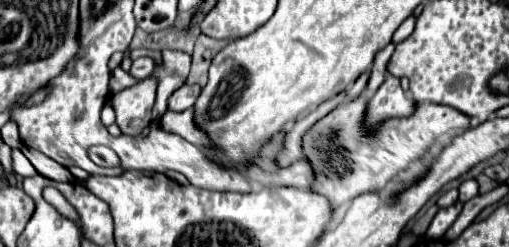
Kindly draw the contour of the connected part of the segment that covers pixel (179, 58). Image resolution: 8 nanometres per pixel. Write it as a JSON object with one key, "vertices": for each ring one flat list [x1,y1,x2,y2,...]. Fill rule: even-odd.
{"vertices":[[163,50,161,52,163,66,157,68,155,76,160,88,160,97,157,96,153,106,153,120,161,118,167,111,168,99,187,78,191,66,191,54,179,50]]}

